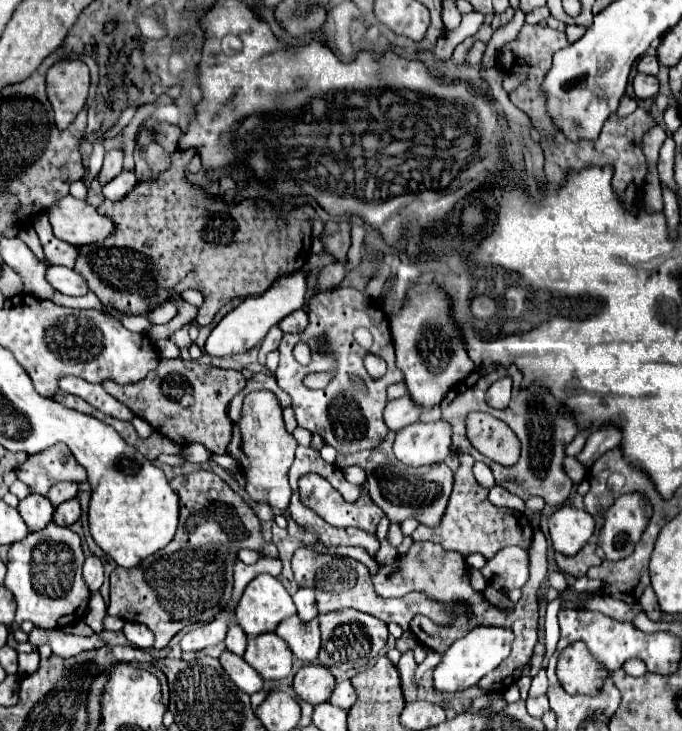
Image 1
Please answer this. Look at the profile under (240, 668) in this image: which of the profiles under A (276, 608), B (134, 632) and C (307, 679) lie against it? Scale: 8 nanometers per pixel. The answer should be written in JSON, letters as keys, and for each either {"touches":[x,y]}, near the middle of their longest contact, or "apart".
{"A":"apart","B":"apart","C":"apart"}

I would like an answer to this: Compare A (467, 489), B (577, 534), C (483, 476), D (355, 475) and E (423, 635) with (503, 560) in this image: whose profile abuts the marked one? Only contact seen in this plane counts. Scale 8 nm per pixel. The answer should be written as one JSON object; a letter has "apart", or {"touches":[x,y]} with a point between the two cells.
{"A":{"touches":[508,547]},"B":"apart","C":"apart","D":"apart","E":{"touches":[528,574]}}

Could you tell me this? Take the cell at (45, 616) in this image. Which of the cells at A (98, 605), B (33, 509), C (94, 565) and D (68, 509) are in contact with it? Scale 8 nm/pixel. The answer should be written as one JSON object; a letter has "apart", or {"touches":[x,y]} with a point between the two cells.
{"A":{"touches":[87,605]},"B":{"touches":[43,527]},"C":{"touches":[83,575]},"D":{"touches":[60,524]}}

